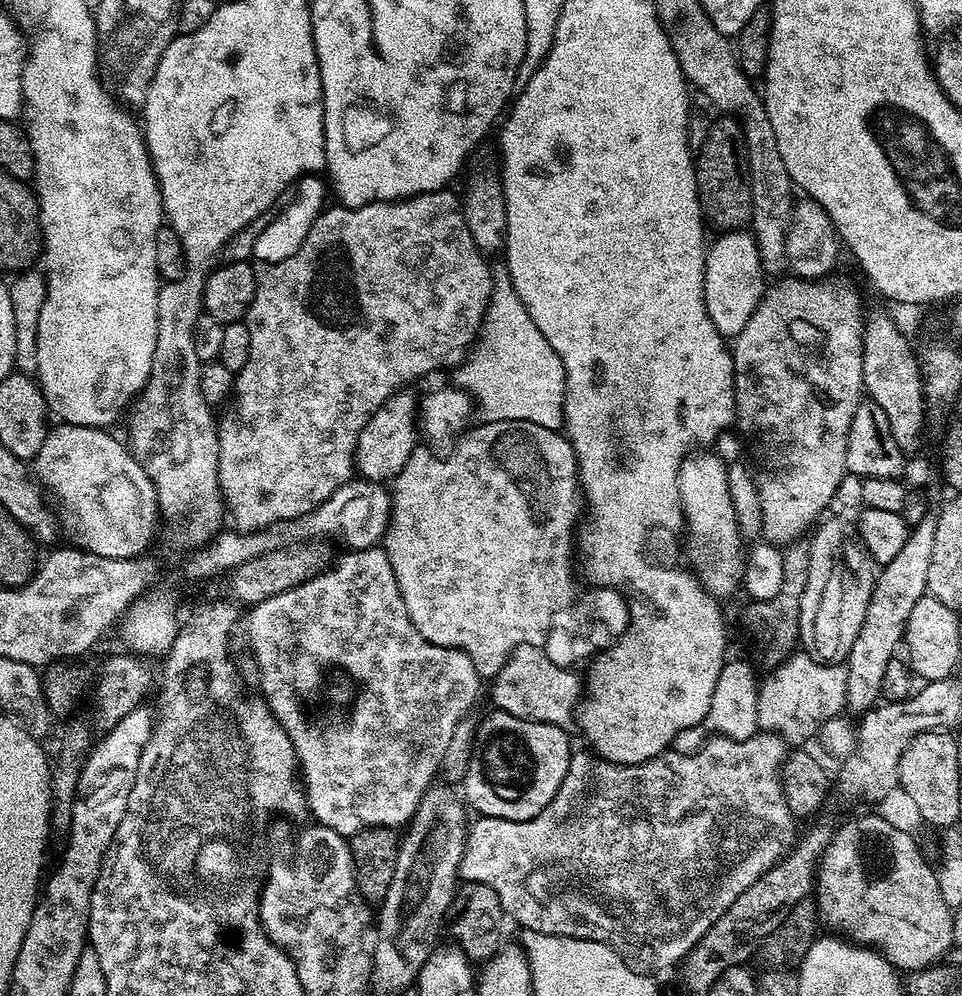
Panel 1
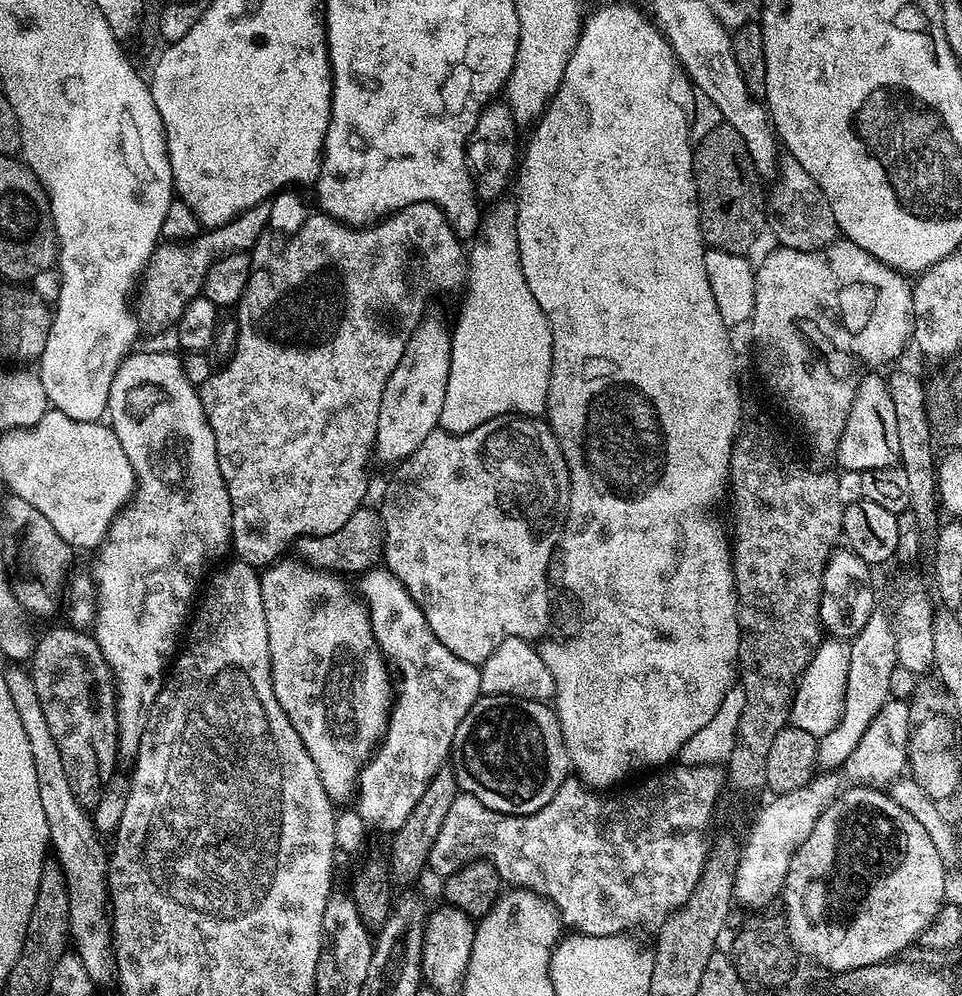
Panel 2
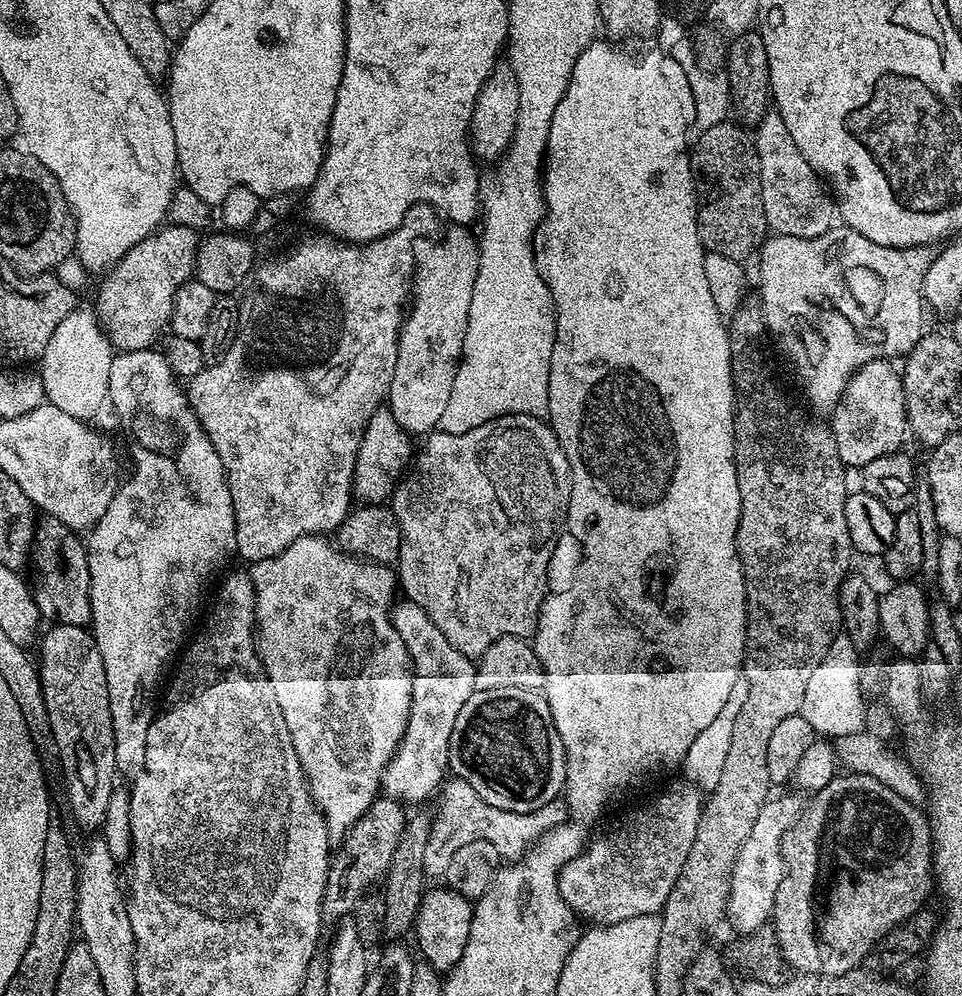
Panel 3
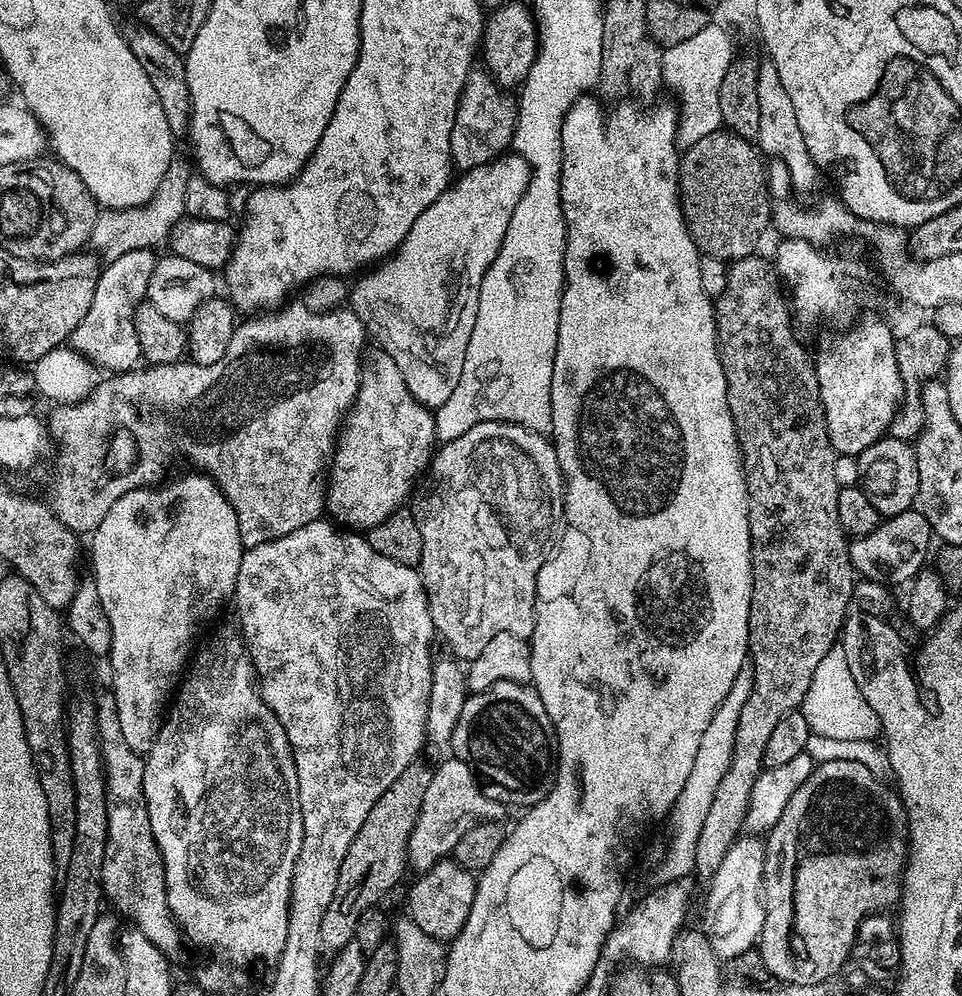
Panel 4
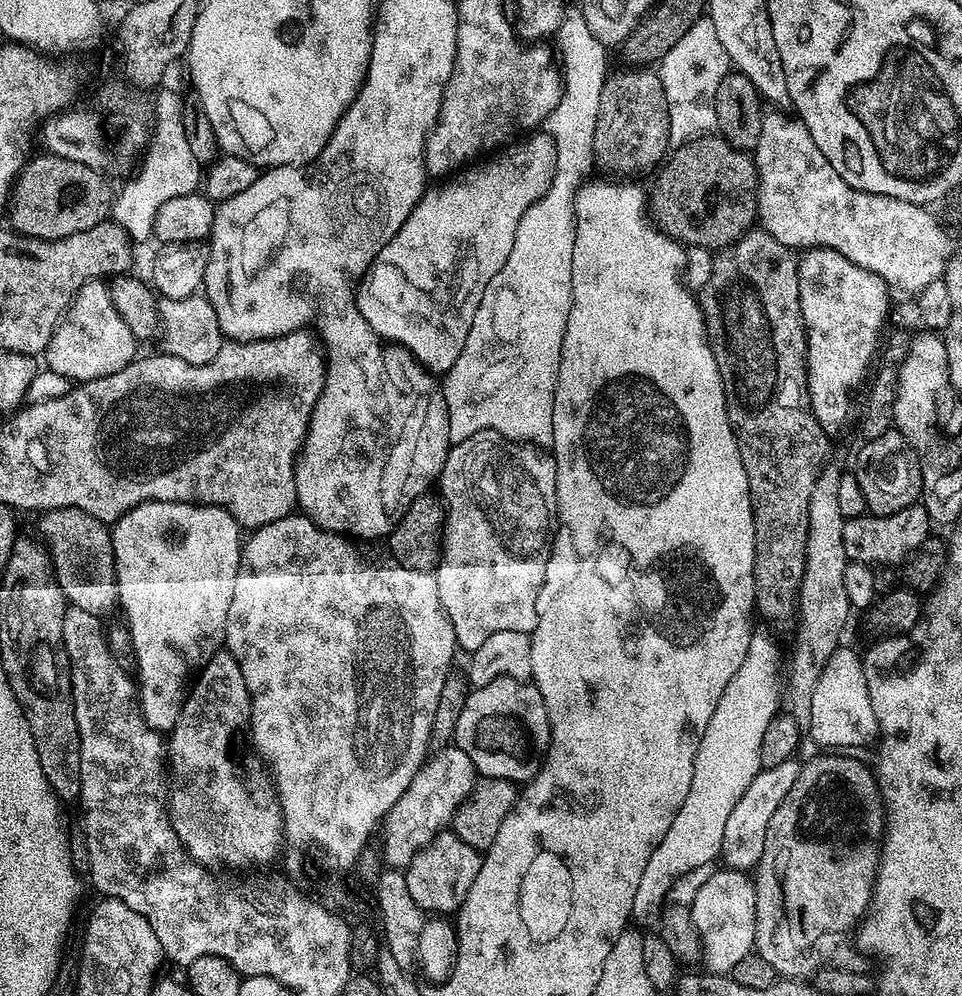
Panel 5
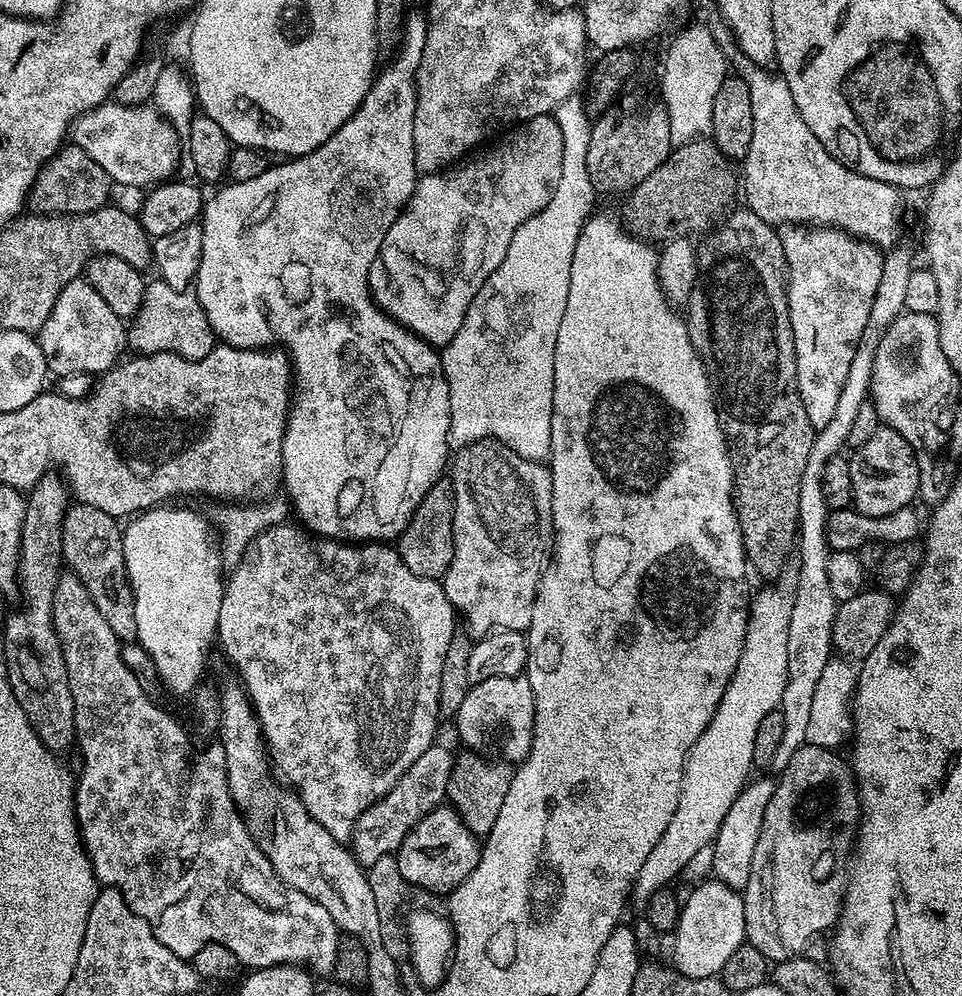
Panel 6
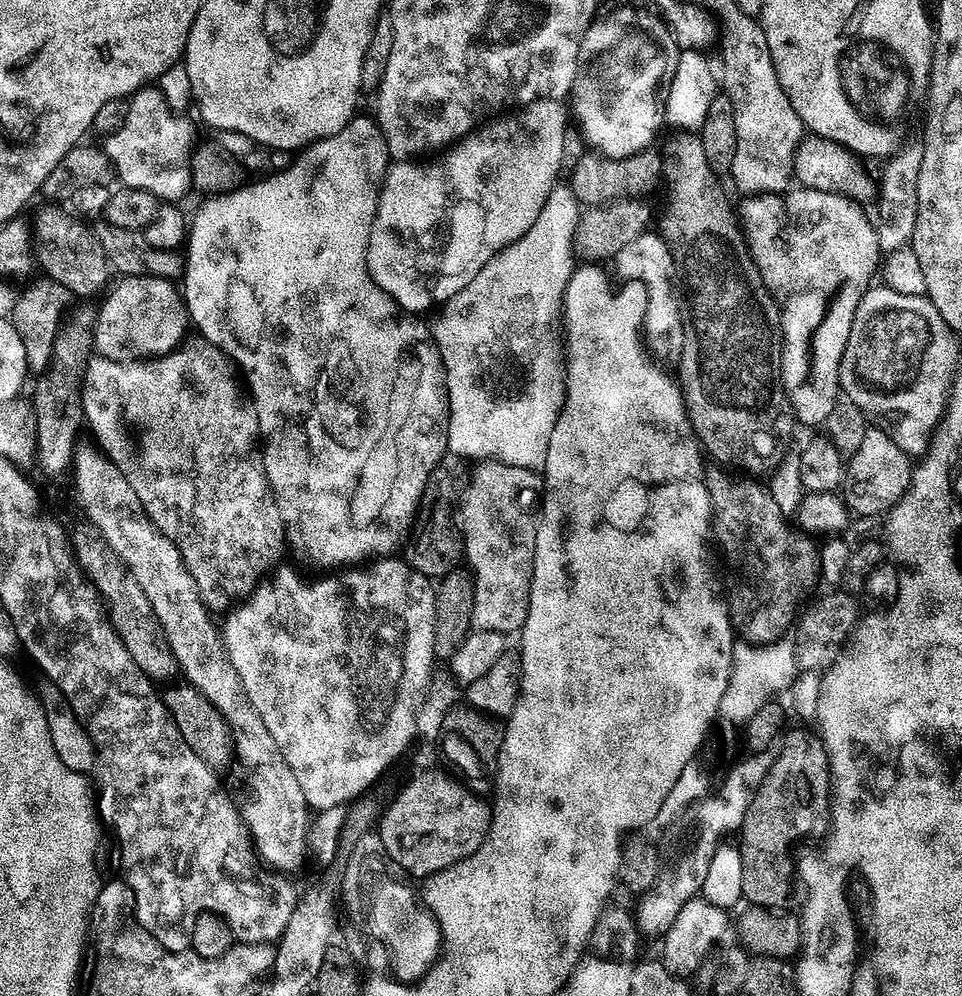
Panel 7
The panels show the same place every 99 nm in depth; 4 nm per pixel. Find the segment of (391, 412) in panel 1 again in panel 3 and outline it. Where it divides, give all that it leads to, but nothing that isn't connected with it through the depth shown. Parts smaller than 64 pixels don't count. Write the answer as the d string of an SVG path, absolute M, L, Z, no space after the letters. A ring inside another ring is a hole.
M452 226L449 229L448 233L445 231L435 242L417 247L410 307L407 309L403 324L400 325L398 362L394 366L394 378L388 387L386 408L394 414L398 426L402 426L409 434L417 434L416 432L427 434L439 425L442 414L446 410L446 401L450 399L450 390L454 387L454 378L458 374L462 354L462 342L466 338L466 322L470 314L470 298L474 294L474 282L478 274L480 249L477 237L473 233L471 236L467 227Z

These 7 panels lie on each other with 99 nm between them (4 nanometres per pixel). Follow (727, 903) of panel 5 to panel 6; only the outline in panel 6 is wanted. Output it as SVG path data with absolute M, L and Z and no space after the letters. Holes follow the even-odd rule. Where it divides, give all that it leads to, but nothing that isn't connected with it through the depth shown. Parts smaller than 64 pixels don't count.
M709 878L693 887L688 900L683 901L680 921L676 926L672 956L676 971L690 978L713 978L723 973L726 962L745 943L746 914L744 897L735 888Z

